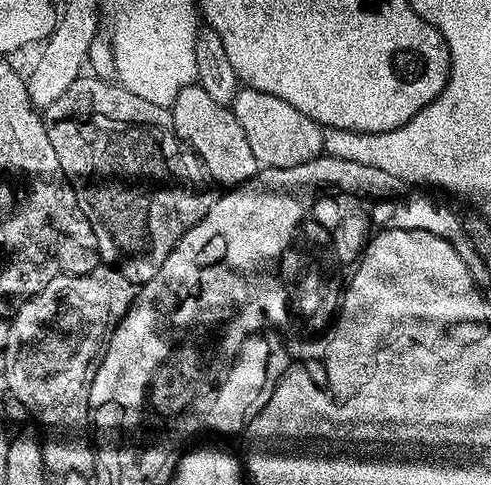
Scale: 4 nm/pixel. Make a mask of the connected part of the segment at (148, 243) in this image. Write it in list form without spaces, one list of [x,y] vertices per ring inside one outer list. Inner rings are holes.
[[[163,129],[164,136],[160,140],[154,140],[154,131],[140,136],[136,130],[132,132],[132,138],[128,138],[128,132],[130,130],[118,130],[118,146],[106,146],[102,154],[76,154],[74,158],[62,156],[60,168],[72,184],[76,200],[85,209],[92,232],[96,232],[99,259],[119,270],[130,282],[148,284],[164,269],[172,248],[180,245],[184,232],[195,229],[213,211],[220,198],[220,187],[198,155],[183,143],[173,129]]]

